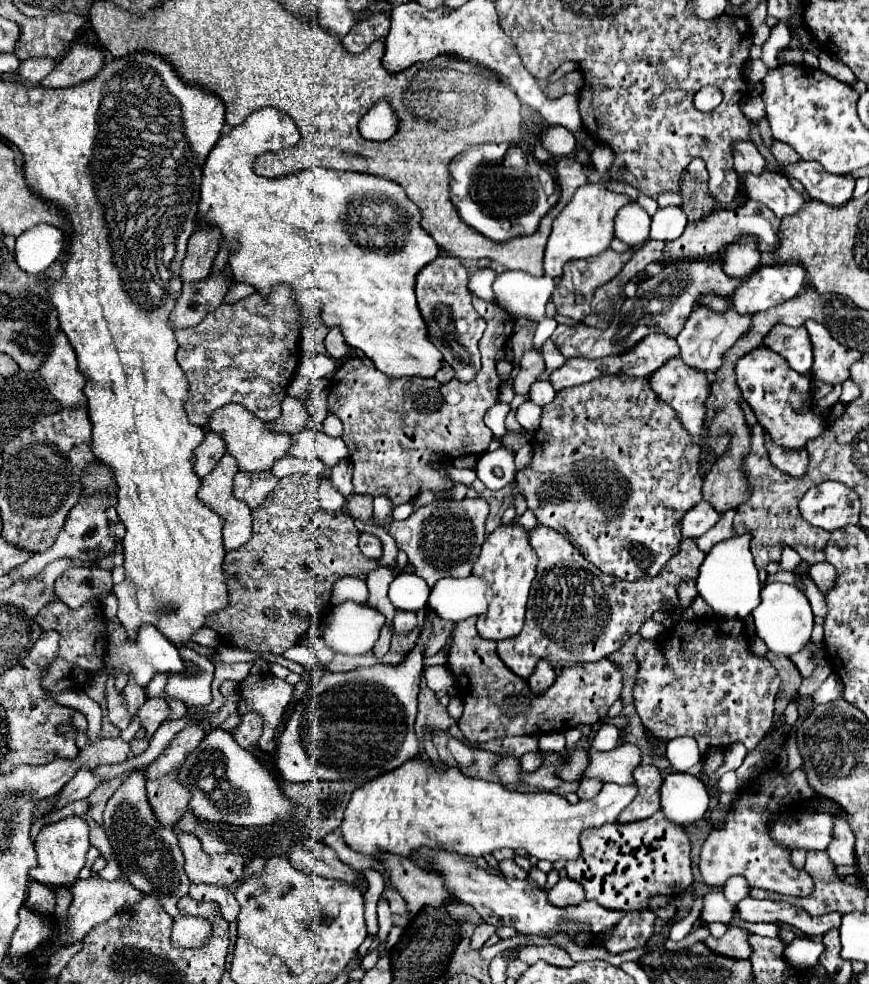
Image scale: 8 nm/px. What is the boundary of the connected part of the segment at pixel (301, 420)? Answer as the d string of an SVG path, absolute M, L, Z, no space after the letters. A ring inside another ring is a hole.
M285 397L281 403L281 419L275 419L275 423L267 423L271 431L287 431L287 433L297 433L301 431L310 419L305 403L301 399Z

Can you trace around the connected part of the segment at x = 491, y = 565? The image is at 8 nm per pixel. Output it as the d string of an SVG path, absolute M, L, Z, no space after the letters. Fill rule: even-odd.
M515 523L501 525L497 531L493 531L485 539L481 547L481 555L473 565L473 575L485 577L493 589L489 611L477 619L477 633L483 639L489 639L489 641L513 639L523 629L525 605L527 605L531 581L535 579L535 563L537 563L537 555L529 545L527 535L529 531L525 531L521 525L515 525Z

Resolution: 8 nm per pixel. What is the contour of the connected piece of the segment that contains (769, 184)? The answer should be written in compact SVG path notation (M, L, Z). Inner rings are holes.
M763 171L763 175L747 175L743 189L749 199L765 203L779 219L799 213L803 201L807 201L791 187L783 173Z

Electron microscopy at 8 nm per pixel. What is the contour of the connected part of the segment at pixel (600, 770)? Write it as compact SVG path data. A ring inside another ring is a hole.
M621 743L611 751L591 751L591 763L585 777L599 777L617 785L633 783L633 769L641 763L639 747L631 743Z

